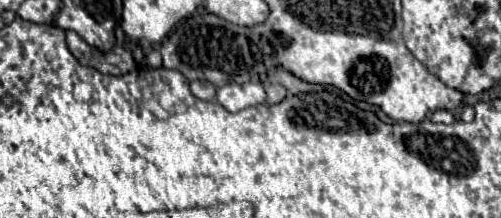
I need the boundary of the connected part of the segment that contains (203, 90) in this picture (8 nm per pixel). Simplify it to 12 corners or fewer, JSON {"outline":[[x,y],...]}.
{"outline":[[203,80],[191,82],[191,92],[201,100],[215,100],[215,86]]}

